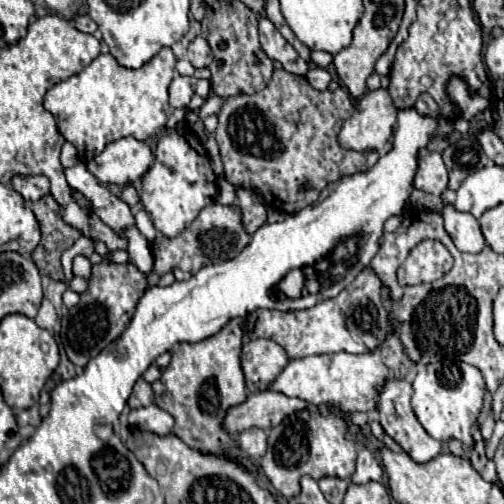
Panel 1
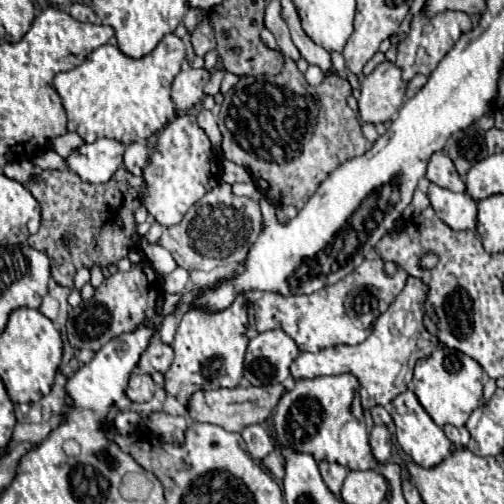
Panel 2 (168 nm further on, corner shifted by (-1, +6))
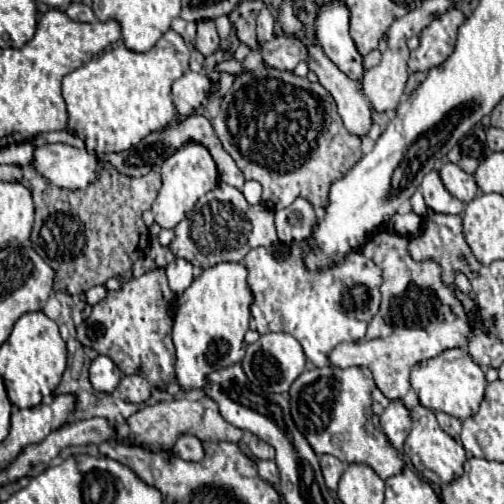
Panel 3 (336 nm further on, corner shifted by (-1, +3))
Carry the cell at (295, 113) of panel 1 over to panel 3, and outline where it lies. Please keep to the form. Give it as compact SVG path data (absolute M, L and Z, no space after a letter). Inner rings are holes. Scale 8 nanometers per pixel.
M259 68L237 76L221 100L219 114L213 118L213 128L225 152L235 160L245 178L257 180L263 186L263 204L269 210L283 210L291 206L295 198L305 198L317 208L325 206L329 184L341 178L363 156L361 138L345 128L341 116L337 116L333 96L319 82L311 84L307 78L299 78L293 72Z

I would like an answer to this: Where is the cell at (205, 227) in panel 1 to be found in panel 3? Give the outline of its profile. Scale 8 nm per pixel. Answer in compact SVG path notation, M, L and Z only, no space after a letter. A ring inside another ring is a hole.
M219 182L199 200L193 214L187 214L185 220L175 226L175 238L169 244L169 250L175 258L183 258L205 270L221 262L241 262L251 248L273 248L277 242L273 212L263 204L251 206L237 188Z

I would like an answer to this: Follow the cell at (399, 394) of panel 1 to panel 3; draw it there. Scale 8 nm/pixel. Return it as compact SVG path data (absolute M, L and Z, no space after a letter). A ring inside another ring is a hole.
M415 404L415 406L409 406L409 414L411 414L411 432L403 444L403 452L411 458L413 466L419 470L419 474L439 486L449 484L453 478L461 476L463 462L467 458L461 442L453 440L449 434L445 434L441 430L433 410L429 410L421 404Z

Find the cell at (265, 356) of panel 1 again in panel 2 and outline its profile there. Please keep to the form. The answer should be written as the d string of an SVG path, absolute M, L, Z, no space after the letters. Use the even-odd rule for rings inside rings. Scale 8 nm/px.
M283 329L259 333L247 345L243 377L253 387L283 383L291 375L289 367L299 353L297 343Z

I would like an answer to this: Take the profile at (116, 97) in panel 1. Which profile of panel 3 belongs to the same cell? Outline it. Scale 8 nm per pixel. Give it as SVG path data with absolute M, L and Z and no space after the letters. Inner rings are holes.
M173 30L165 32L159 42L143 54L127 50L123 42L111 44L101 54L93 56L85 66L73 70L63 78L63 100L69 114L69 132L77 134L89 150L97 154L111 154L137 146L151 132L165 130L169 122L177 116L171 100L171 84L183 76L185 62L189 64L189 48L185 46L183 38Z

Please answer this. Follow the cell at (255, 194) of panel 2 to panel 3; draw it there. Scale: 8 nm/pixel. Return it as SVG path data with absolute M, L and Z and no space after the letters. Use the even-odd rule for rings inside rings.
M247 180L245 186L241 188L243 196L247 198L249 204L259 204L261 202L261 184L255 180Z

